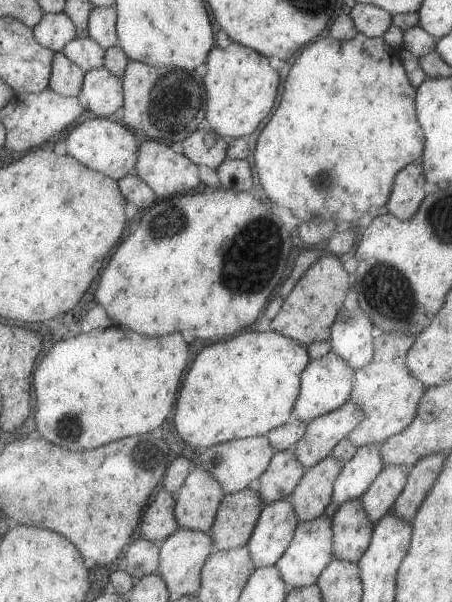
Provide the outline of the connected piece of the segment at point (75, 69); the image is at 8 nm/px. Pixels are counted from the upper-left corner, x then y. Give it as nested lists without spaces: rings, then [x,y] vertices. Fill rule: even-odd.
[[[55,53],[50,88],[65,97],[80,96],[85,73],[85,70],[78,64],[74,64],[66,54]]]

